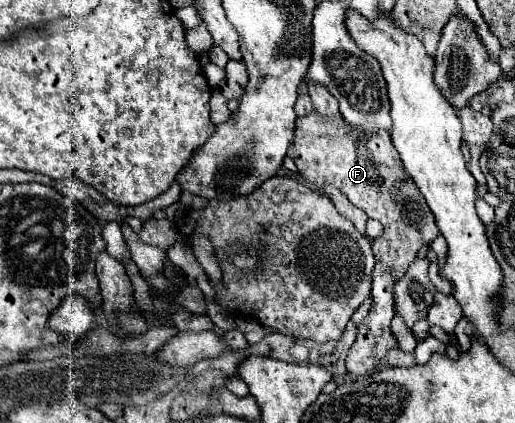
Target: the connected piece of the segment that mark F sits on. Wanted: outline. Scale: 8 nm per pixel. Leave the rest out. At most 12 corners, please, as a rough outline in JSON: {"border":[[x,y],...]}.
{"border":[[295,120],[303,180],[385,226],[373,304],[345,360],[375,372],[397,344],[393,282],[439,230],[385,130]]}

